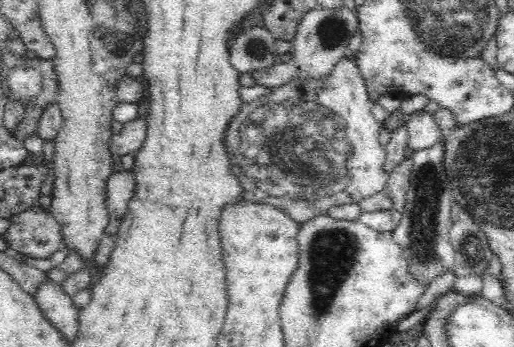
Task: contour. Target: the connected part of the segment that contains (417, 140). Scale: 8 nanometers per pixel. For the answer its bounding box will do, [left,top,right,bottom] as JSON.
[406,110,441,152]

